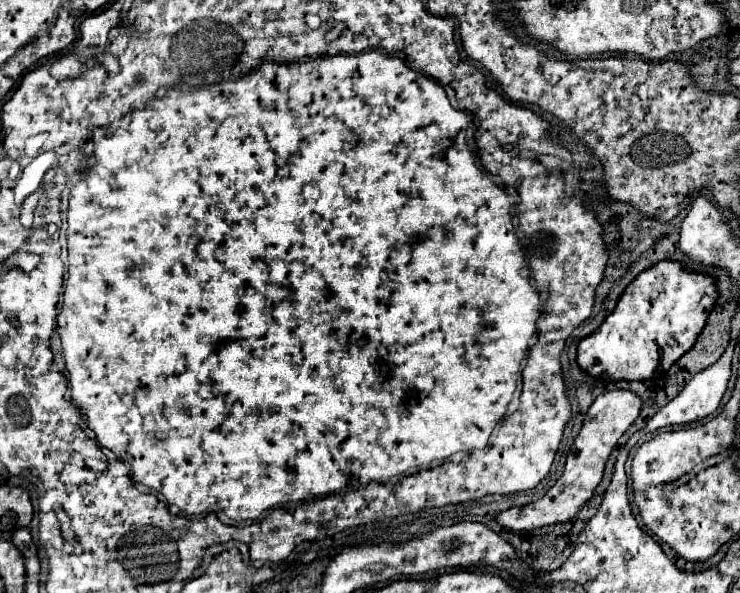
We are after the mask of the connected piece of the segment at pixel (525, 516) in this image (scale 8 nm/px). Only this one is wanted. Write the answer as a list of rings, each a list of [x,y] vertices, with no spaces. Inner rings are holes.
[[[609,390],[609,392],[601,394],[591,404],[589,412],[585,414],[583,428],[577,434],[577,438],[567,454],[565,472],[555,482],[555,486],[543,498],[539,498],[527,506],[501,512],[497,516],[497,522],[509,530],[533,530],[539,526],[549,526],[549,524],[559,524],[559,522],[571,520],[579,512],[579,508],[593,496],[597,484],[603,478],[603,470],[605,470],[611,450],[617,446],[617,440],[625,434],[625,430],[637,420],[639,412],[641,412],[641,398],[631,390]]]

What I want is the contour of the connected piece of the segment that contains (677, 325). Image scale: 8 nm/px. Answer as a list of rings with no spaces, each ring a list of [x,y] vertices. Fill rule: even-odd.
[[[661,260],[653,264],[651,268],[643,270],[621,294],[615,312],[611,312],[605,322],[587,338],[579,342],[577,362],[579,366],[589,372],[591,376],[611,376],[611,380],[649,380],[657,378],[657,374],[663,374],[669,370],[685,352],[689,352],[703,330],[707,316],[715,308],[715,302],[719,298],[719,290],[715,286],[715,278],[707,274],[693,272],[685,268],[679,262],[673,260]],[[669,338],[677,340],[677,346],[669,346]]]

